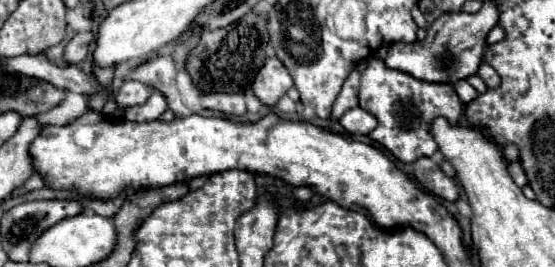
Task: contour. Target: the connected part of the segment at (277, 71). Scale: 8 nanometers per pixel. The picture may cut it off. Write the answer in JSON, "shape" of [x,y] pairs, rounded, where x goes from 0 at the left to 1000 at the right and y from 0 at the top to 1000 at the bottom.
{"shape":[[[495,210],[477,225],[477,240],[467,255],[467,277],[456,300],[459,360],[481,397],[492,397],[524,322],[528,322],[528,307],[517,300],[514,247]]]}

